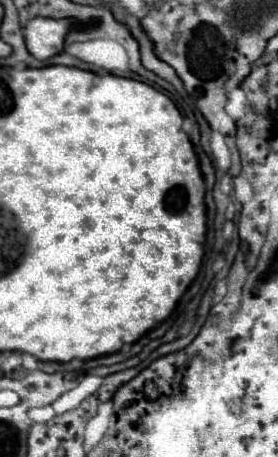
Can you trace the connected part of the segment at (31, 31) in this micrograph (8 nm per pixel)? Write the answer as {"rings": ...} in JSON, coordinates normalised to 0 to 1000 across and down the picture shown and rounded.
{"rings":[[[129,37],[101,46],[86,59],[86,85],[94,85],[94,107],[144,133],[223,116],[230,103],[230,81],[245,72],[252,42],[165,42],[165,37]]]}

